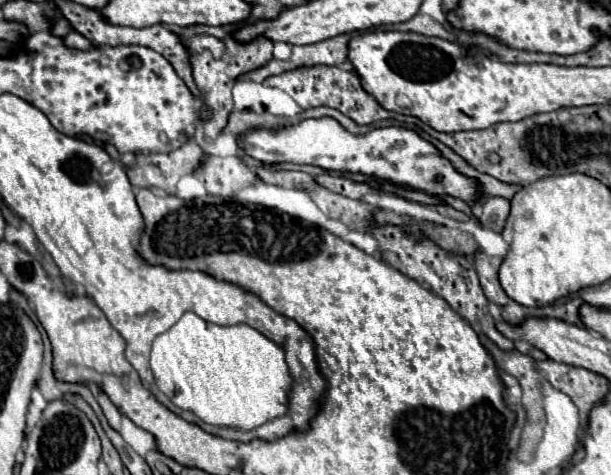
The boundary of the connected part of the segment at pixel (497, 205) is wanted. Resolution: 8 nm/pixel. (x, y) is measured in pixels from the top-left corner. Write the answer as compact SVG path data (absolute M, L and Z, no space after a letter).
M488 198L482 204L482 214L478 216L480 226L500 234L502 228L504 228L504 220L508 218L508 210L510 210L508 200L504 200L504 198Z

